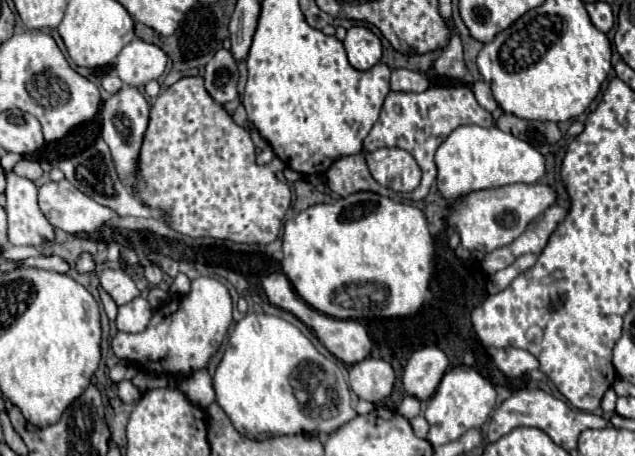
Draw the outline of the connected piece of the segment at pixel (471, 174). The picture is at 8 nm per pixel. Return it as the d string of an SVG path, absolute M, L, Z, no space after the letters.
M461 125L457 127L437 149L435 155L435 165L437 165L437 191L445 201L457 201L473 191L481 189L493 189L493 187L503 187L503 185L513 185L513 183L535 183L543 177L545 173L545 159L543 155L533 149L529 143L523 143L521 139L513 137L511 133L501 131L499 127L479 127L479 125Z

